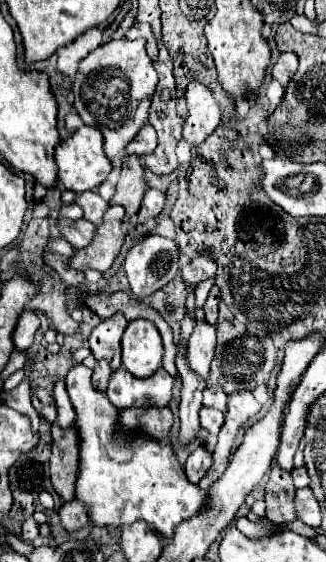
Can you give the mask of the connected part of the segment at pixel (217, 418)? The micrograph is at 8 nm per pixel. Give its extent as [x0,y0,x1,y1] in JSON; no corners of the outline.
[199,406,225,436]

